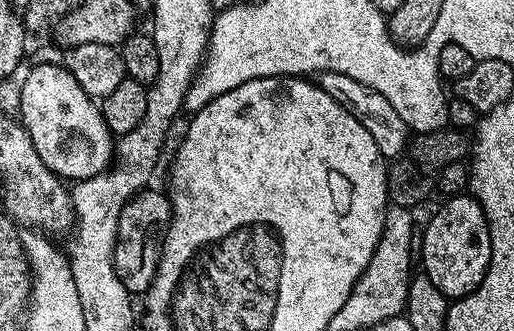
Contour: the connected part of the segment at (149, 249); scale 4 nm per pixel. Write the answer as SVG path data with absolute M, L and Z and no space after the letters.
M143 190L128 200L118 218L117 241L114 243L114 270L118 278L131 294L147 293L154 282L160 251L164 245L164 235L172 220L172 202L167 195L160 192Z

